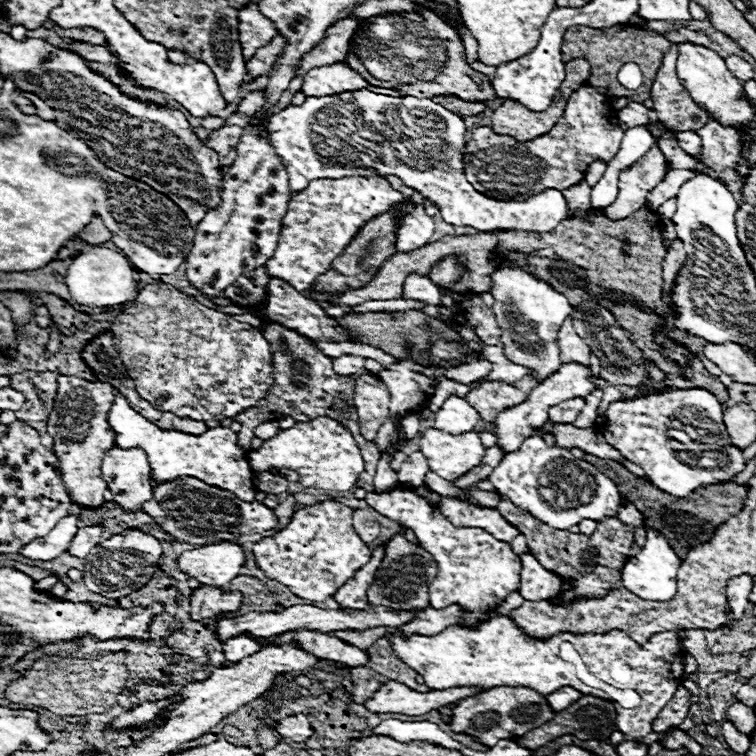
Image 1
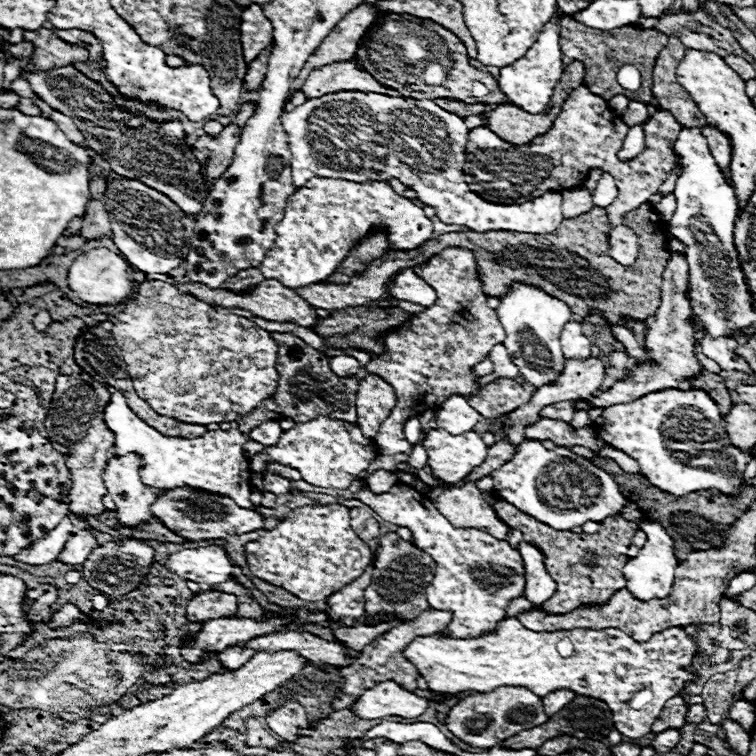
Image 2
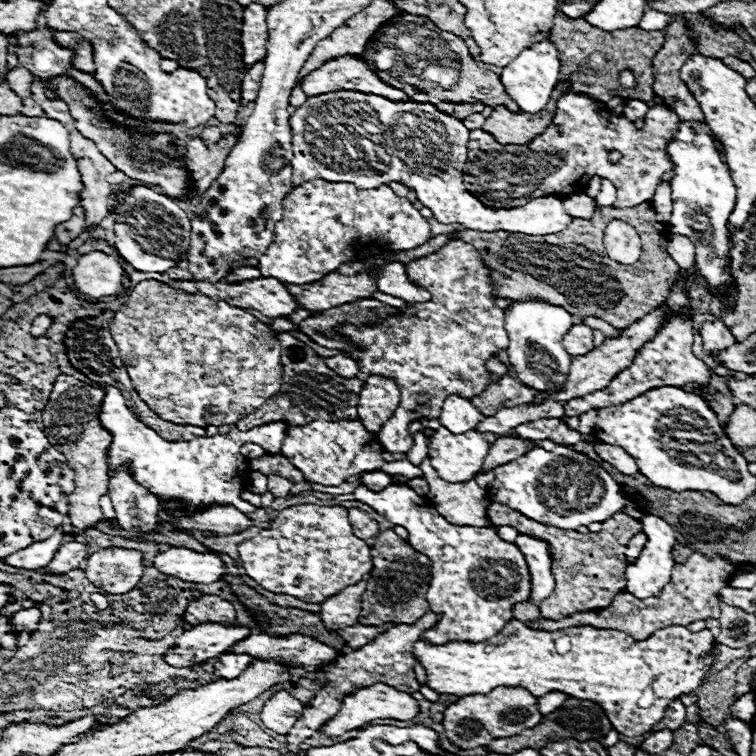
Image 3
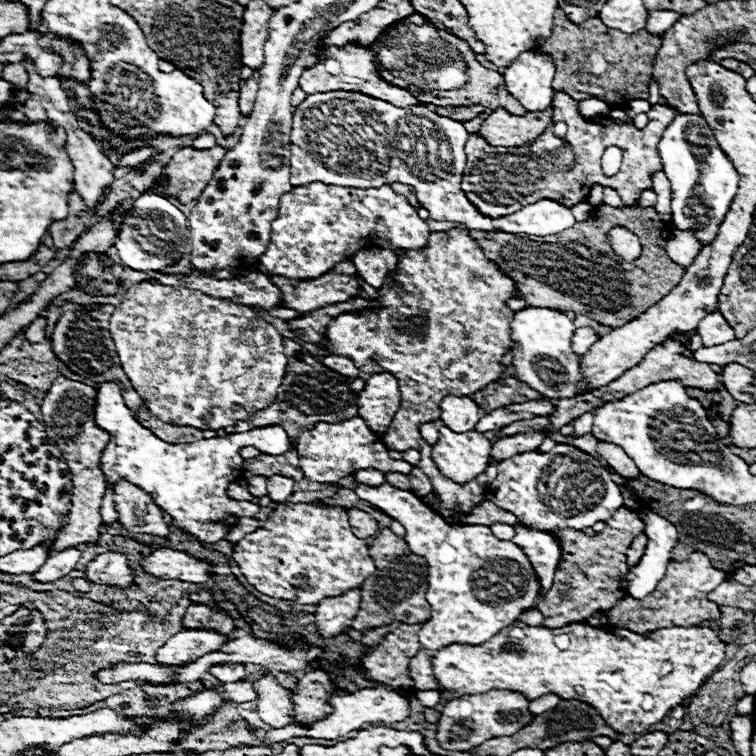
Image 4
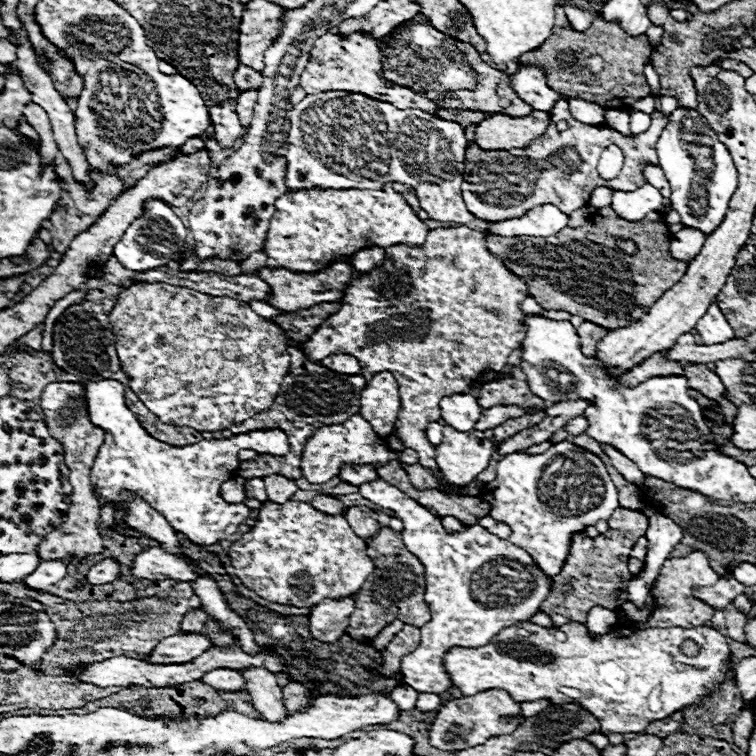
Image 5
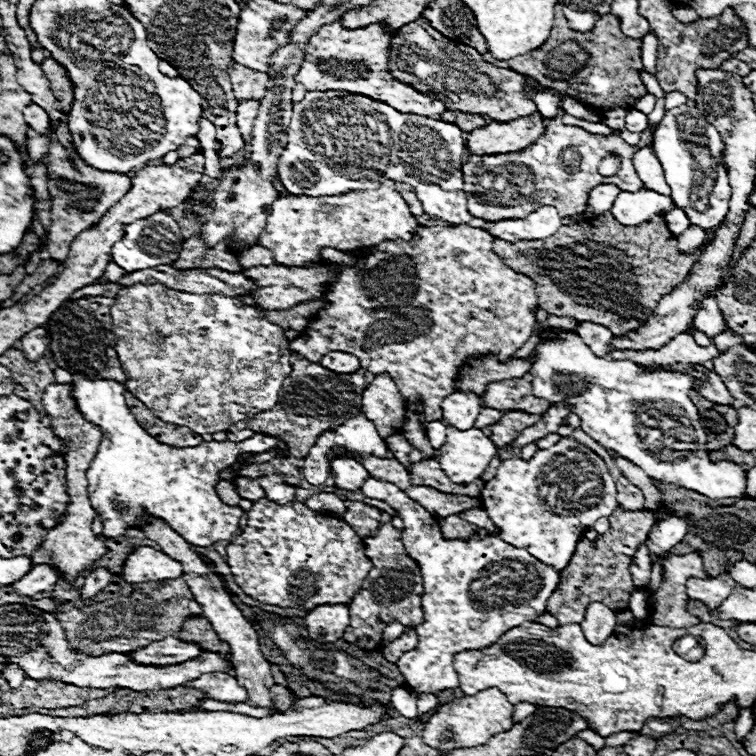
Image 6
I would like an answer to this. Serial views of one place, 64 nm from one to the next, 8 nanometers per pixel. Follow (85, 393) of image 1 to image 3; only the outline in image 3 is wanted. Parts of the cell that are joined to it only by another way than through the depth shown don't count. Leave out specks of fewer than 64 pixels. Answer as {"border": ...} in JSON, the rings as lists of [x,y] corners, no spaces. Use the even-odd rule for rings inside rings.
{"border":[[[60,374],[54,382],[50,400],[42,412],[42,424],[46,426],[48,440],[66,456],[68,466],[74,470],[74,492],[70,494],[70,520],[80,532],[92,528],[102,520],[100,496],[108,492],[108,446],[112,434],[100,426],[100,402],[104,400],[104,390],[84,384],[68,374]]]}

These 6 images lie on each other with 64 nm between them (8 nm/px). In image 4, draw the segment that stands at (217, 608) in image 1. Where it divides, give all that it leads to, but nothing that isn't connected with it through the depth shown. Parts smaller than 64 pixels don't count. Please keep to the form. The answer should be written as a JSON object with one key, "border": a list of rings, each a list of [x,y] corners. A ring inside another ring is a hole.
{"border":[[[190,604],[186,608],[182,624],[186,628],[214,628],[226,636],[230,636],[236,628],[230,612],[208,604]]]}

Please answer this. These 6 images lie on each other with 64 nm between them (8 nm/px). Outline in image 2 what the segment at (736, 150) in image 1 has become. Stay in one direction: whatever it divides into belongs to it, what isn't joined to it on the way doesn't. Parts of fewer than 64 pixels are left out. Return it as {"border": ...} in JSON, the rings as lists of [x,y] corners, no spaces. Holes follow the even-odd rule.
{"border":[[[706,126],[704,130],[704,138],[708,138],[708,148],[710,154],[716,158],[716,164],[724,170],[724,178],[728,178],[728,182],[732,184],[732,174],[730,174],[730,160],[732,160],[732,142],[730,138],[712,126]]]}

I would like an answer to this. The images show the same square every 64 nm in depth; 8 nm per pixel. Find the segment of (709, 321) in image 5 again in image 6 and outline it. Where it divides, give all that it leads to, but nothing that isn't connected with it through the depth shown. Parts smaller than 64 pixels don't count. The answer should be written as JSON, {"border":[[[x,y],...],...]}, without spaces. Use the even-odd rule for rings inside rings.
{"border":[[[710,296],[704,300],[702,304],[702,310],[696,314],[694,318],[694,328],[704,332],[708,338],[714,338],[716,334],[724,332],[726,330],[726,320],[716,304],[716,298]]]}

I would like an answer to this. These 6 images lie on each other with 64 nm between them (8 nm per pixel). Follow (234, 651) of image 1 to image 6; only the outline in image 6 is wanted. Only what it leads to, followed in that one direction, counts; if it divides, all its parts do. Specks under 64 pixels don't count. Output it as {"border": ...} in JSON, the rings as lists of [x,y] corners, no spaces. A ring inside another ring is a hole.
{"border":[[[212,672],[212,674],[202,674],[200,678],[192,680],[190,686],[204,690],[208,698],[220,700],[220,702],[246,702],[246,690],[238,684],[236,676],[230,676],[226,672]]]}

